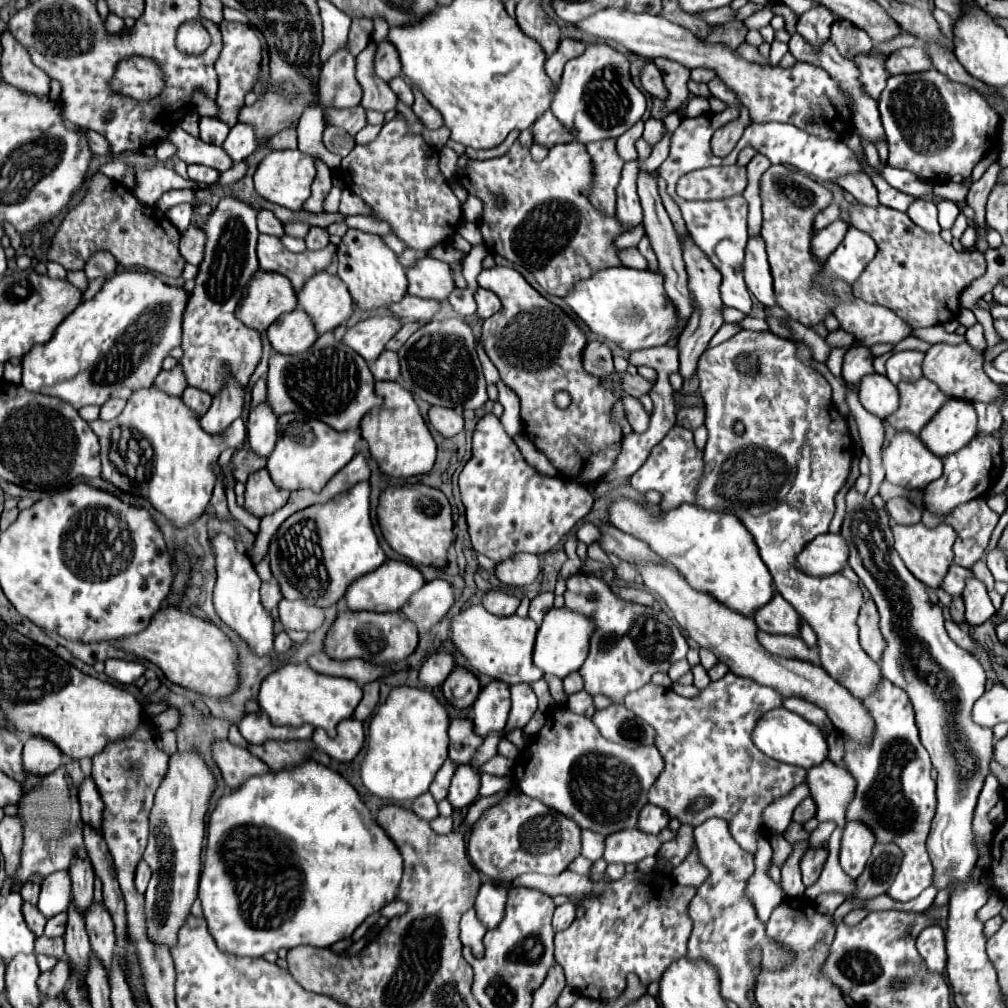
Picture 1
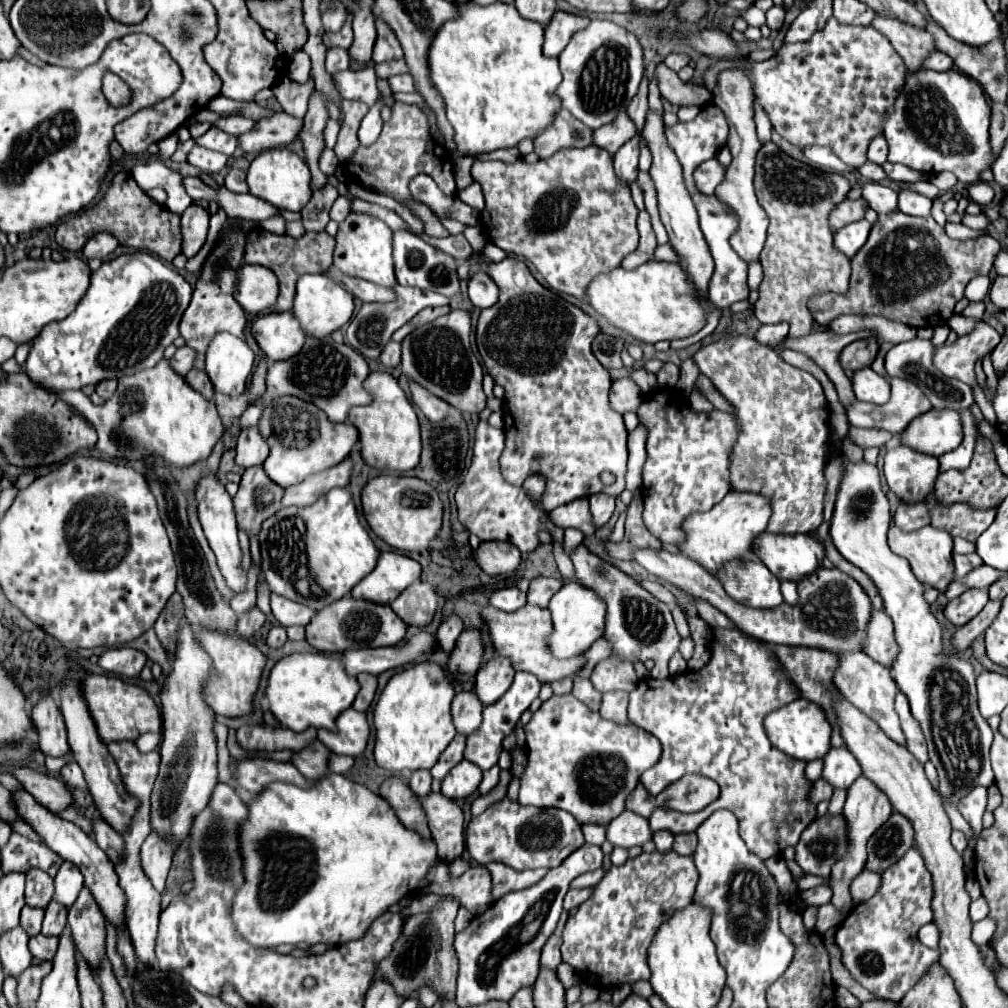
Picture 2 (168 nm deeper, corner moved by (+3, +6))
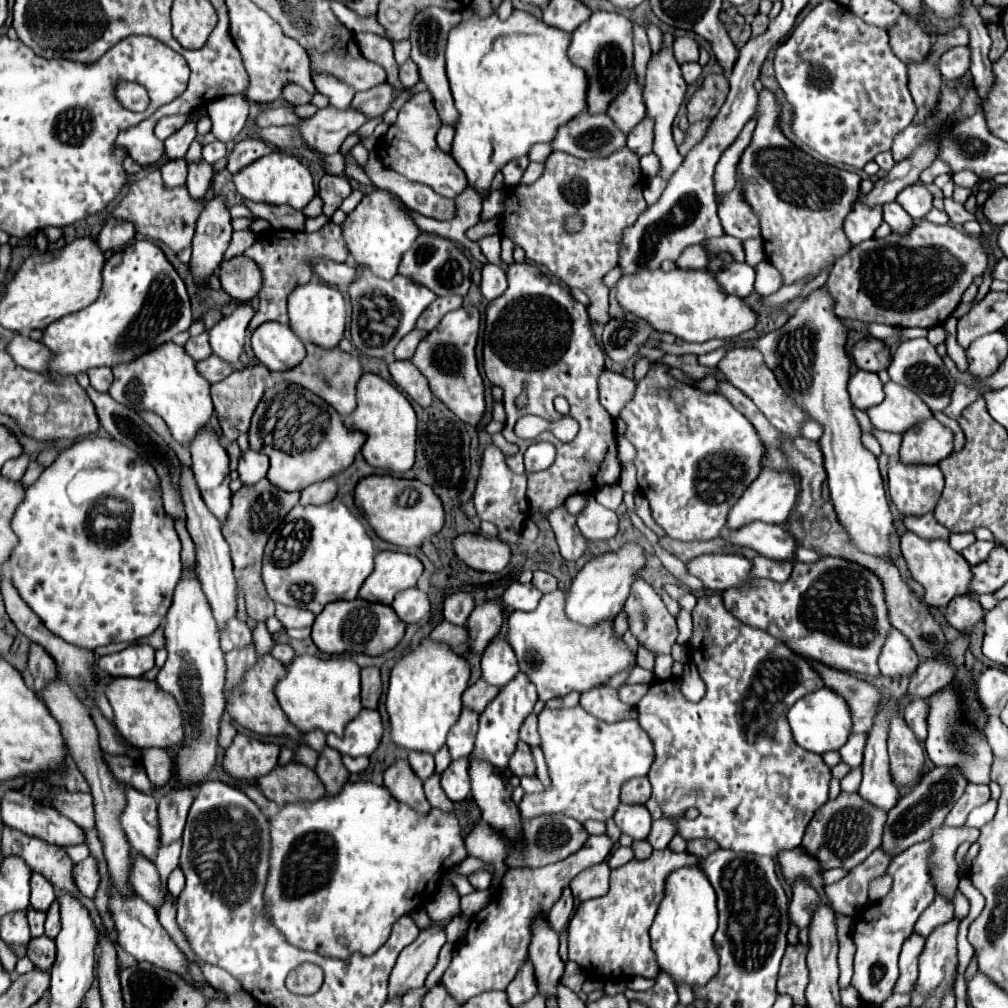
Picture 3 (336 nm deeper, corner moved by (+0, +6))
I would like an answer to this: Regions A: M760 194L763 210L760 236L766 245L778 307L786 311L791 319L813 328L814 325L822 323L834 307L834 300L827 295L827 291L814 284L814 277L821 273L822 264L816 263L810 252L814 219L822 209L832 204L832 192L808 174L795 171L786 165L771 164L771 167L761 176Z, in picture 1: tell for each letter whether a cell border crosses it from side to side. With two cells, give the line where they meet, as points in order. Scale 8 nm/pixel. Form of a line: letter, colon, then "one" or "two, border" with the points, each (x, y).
A: one

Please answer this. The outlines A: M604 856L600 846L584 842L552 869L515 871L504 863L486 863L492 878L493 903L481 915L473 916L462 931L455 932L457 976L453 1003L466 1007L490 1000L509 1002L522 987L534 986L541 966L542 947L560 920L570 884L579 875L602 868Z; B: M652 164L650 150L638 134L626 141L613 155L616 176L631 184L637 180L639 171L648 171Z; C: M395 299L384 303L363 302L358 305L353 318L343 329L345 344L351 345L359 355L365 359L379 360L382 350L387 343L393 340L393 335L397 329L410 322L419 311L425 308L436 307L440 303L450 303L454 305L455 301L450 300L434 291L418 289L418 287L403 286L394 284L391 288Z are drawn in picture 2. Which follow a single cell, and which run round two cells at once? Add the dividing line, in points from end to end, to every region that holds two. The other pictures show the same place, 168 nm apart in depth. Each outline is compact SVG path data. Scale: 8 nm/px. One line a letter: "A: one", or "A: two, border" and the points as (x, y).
A: two, border (549, 870), (536, 882), (524, 888), (510, 890), (493, 900)
B: two, border (643, 140), (640, 143), (638, 155), (639, 170)
C: one

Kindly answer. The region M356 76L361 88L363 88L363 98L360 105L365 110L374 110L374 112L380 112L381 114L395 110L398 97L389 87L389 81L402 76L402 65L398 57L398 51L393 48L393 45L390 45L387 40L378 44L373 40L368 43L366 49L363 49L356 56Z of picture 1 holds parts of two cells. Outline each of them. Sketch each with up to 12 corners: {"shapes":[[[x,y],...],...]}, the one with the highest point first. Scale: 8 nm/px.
{"shapes":[[[376,43],[356,56],[363,88],[361,106],[381,114],[395,110],[398,97],[374,72]],[[376,44],[374,72],[388,84],[402,76],[398,51]]]}

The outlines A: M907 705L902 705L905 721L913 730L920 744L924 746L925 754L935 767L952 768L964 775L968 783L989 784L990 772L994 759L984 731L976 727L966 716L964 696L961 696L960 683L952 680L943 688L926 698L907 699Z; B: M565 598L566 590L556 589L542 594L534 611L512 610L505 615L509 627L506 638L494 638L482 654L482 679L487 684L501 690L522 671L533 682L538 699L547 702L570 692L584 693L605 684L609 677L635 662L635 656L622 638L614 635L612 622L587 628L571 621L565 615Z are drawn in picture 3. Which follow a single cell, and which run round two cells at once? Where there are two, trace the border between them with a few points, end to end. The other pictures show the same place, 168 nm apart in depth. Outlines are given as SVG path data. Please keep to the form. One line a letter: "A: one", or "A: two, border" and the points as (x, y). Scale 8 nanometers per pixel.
A: two, border (924, 698), (927, 734), (923, 744)
B: two, border (506, 638), (514, 654), (521, 670)

